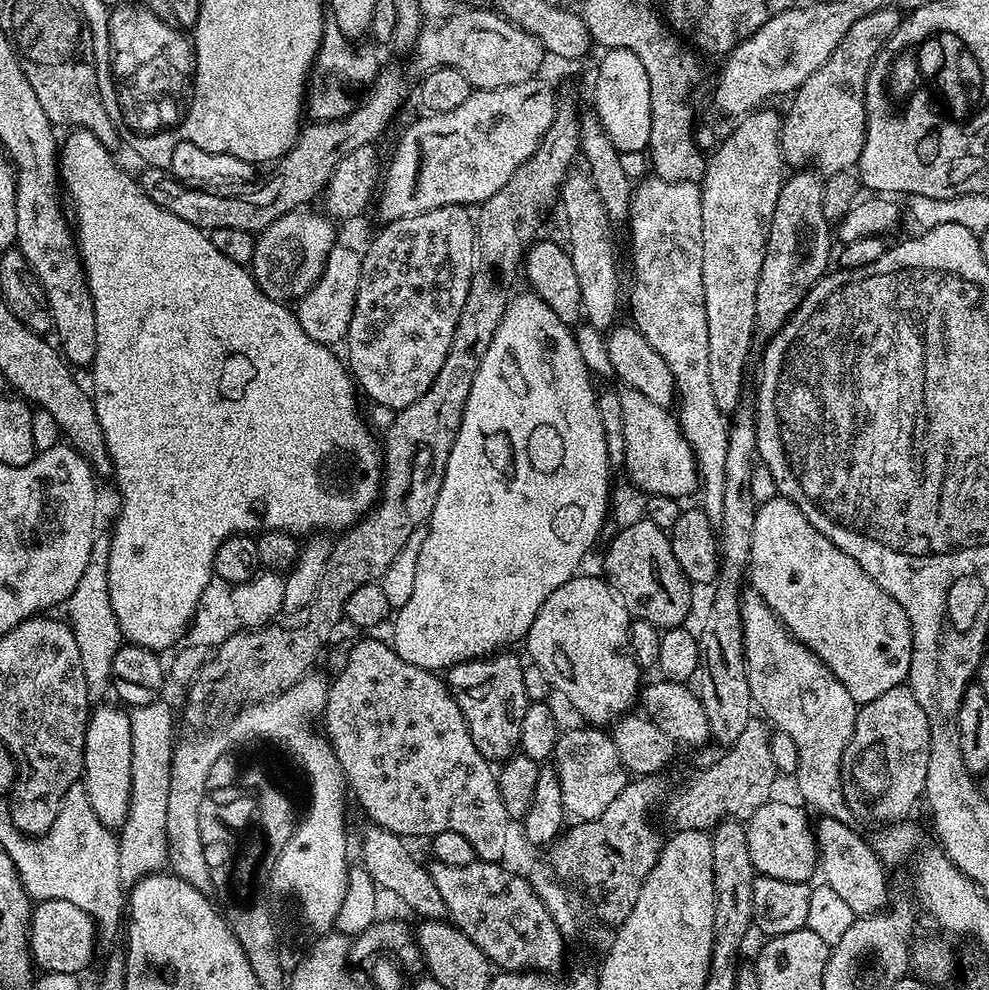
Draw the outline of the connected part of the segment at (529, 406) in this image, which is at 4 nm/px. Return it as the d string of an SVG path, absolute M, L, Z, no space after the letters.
M531 290L513 295L508 301L502 322L490 342L490 350L486 350L486 358L482 358L482 366L478 366L478 374L474 374L474 386L470 386L468 401L462 414L462 422L458 430L458 438L454 438L454 450L450 450L450 462L446 462L446 470L442 478L442 490L438 494L438 502L434 502L432 518L427 525L426 542L422 542L422 550L418 553L418 566L414 570L414 591L410 599L395 609L392 624L392 648L406 662L414 666L447 670L467 660L483 660L484 657L499 653L507 644L516 644L527 637L530 626L542 610L546 598L558 590L573 576L581 571L580 563L584 555L592 548L592 543L600 536L604 528L605 518L610 512L610 473L607 464L606 439L602 432L602 421L599 417L597 389L592 389L592 380L588 377L588 364L580 353L580 344L572 337L573 329L542 302L542 298Z

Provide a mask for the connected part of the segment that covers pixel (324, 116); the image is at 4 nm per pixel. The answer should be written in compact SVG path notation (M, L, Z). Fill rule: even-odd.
M335 22L325 23L322 42L318 54L312 63L306 85L306 112L313 121L340 120L354 111L362 93L375 80L380 72L382 61L364 48L360 56L356 53L357 45L338 30Z

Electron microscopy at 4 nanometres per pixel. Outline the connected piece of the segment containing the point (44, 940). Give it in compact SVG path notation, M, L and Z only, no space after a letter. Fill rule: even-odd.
M62 898L39 901L32 909L32 920L28 924L28 948L32 952L35 967L41 973L83 973L83 968L92 964L98 945L98 929L86 910L78 910L74 902L62 902Z

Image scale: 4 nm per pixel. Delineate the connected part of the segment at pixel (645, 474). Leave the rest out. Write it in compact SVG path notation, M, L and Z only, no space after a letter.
M621 387L623 433L626 436L623 471L636 488L648 496L669 496L675 500L685 498L700 487L700 471L696 469L696 456L682 430L679 419L669 409L650 402L638 390Z

